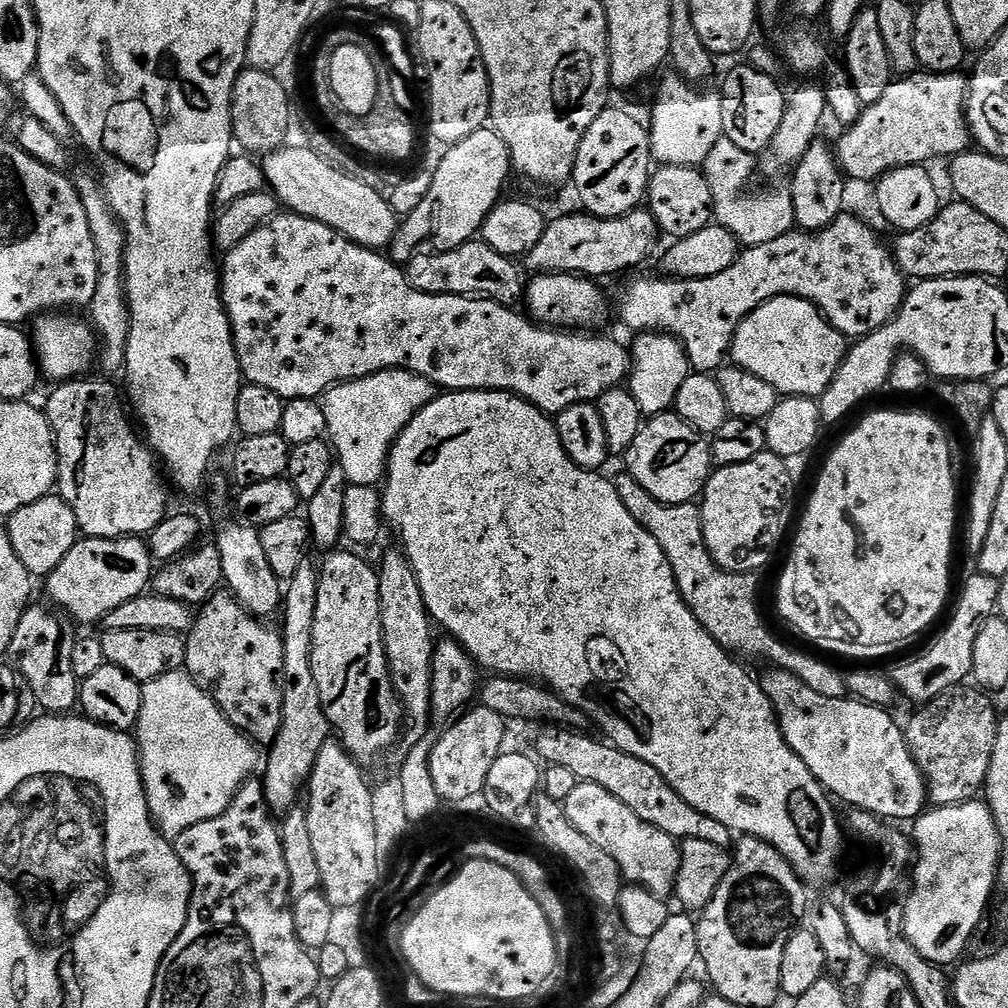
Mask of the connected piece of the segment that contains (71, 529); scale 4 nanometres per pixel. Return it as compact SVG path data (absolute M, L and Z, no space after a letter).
M49 494L38 502L30 502L30 506L22 506L22 510L7 517L6 523L14 554L22 558L22 566L26 566L26 570L36 578L47 578L58 562L70 554L78 539L74 510L70 510L68 503L59 494Z

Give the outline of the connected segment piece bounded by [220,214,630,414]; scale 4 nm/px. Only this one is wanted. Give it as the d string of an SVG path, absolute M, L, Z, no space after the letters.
M277 214L268 221L267 224L263 224L258 230L254 230L252 234L238 246L234 246L232 251L227 253L223 257L224 268L222 264L222 271L220 272L220 291L224 298L224 309L228 312L228 317L232 323L232 337L234 338L234 346L236 347L236 357L240 363L240 370L243 379L250 384L257 384L258 386L266 386L266 390L274 390L274 394L281 396L285 402L289 400L316 400L323 397L324 393L332 387L333 384L342 384L346 380L357 380L363 376L369 376L375 372L385 372L388 368L404 368L408 372L413 372L419 376L425 376L430 383L435 384L437 389L451 390L453 392L483 392L485 390L490 392L510 392L513 396L521 396L523 400L528 400L530 403L535 404L537 408L541 408L542 411L555 414L566 410L566 406L574 406L575 404L586 404L594 402L602 395L606 390L611 388L621 387L627 381L630 371L630 352L627 347L624 348L616 340L611 340L608 336L596 336L600 334L593 334L588 330L557 330L551 326L545 326L527 315L521 314L519 316L516 310L513 310L507 304L499 304L493 300L481 300L479 298L473 298L470 296L435 296L434 294L422 294L418 290L414 290L408 285L408 277L405 269L401 265L393 262L387 255L381 254L379 251L371 248L363 248L360 244L355 244L352 240L347 240L341 232L335 232L330 226L326 226L322 222L317 220L311 220L305 216L297 216L295 214Z

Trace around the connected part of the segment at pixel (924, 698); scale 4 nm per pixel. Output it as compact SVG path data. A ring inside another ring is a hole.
M977 571L976 576L968 576L960 588L960 597L956 600L956 609L948 620L948 625L940 632L940 637L921 654L917 660L908 660L890 672L892 683L901 697L913 700L916 706L929 704L938 694L963 685L964 679L972 676L974 662L974 642L978 642L978 634L982 626L997 615L996 603L1000 581L995 576Z

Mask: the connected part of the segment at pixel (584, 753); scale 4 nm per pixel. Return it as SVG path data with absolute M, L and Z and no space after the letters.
M541 727L535 737L535 755L545 765L553 764L570 770L578 782L602 786L602 790L614 794L618 802L630 806L630 810L634 810L634 814L638 814L642 822L662 830L662 834L666 834L674 841L683 842L698 838L701 842L710 842L713 846L725 850L733 847L732 829L722 826L718 818L710 818L710 814L694 810L694 806L690 806L690 802L686 802L682 794L673 790L670 782L666 782L666 778L662 778L662 774L658 774L658 770L650 766L650 762L642 762L642 758L626 754L607 739L595 740L594 737L587 736L588 734L587 731L575 728Z

